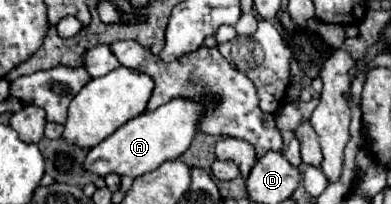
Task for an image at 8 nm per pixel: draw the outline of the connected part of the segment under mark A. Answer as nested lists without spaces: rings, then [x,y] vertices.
[[[209,96],[203,102],[175,98],[169,104],[159,106],[155,112],[143,112],[141,116],[125,122],[109,138],[105,138],[101,144],[93,146],[87,152],[83,162],[85,172],[93,172],[101,178],[105,178],[107,174],[137,178],[147,172],[153,172],[167,160],[177,160],[189,148],[193,136],[197,134],[197,122],[209,100]]]

